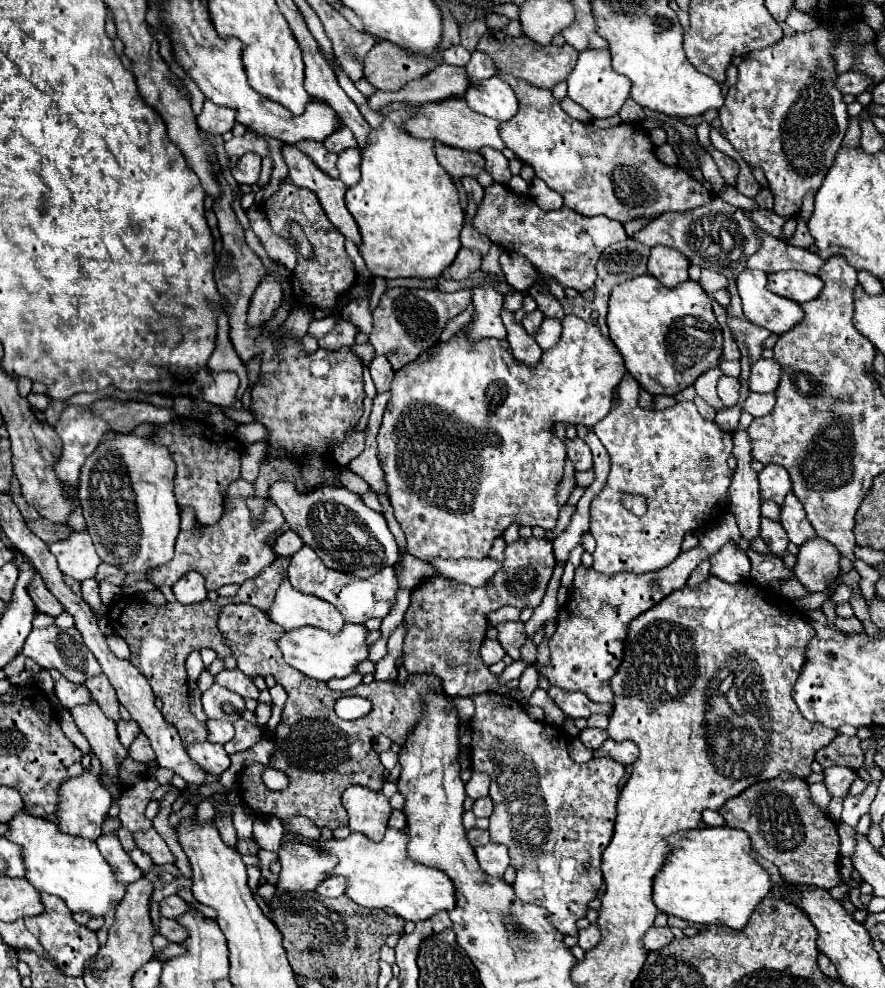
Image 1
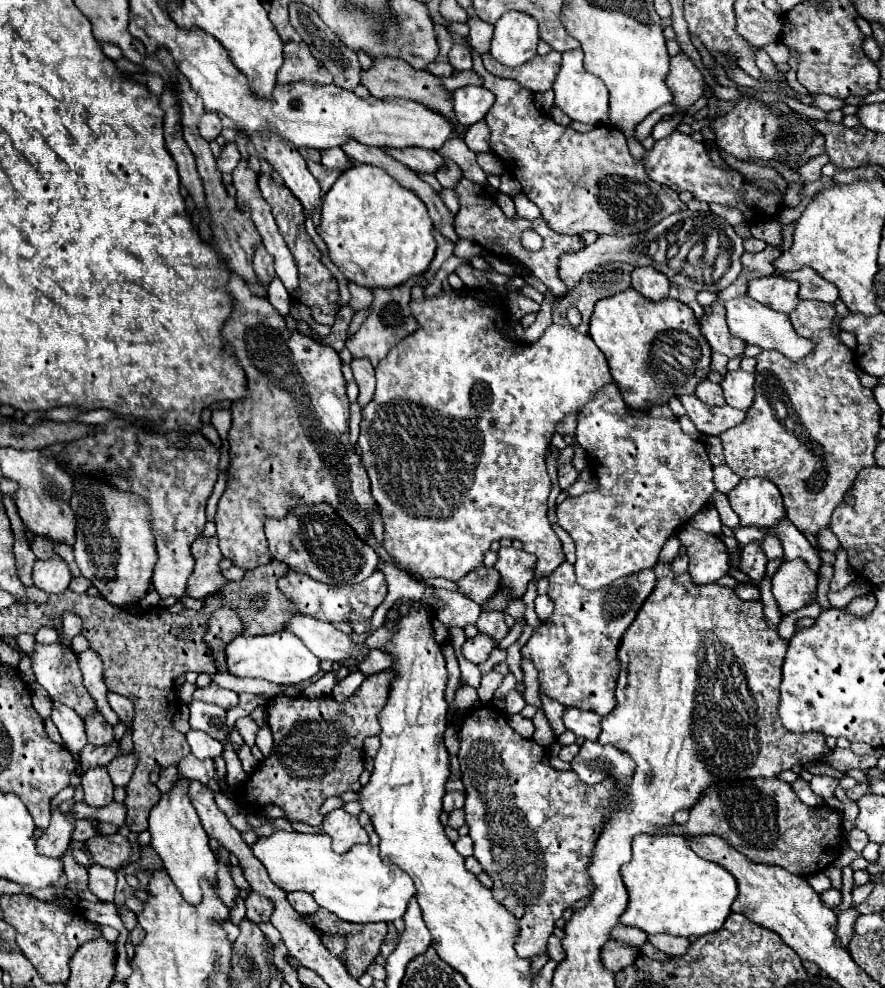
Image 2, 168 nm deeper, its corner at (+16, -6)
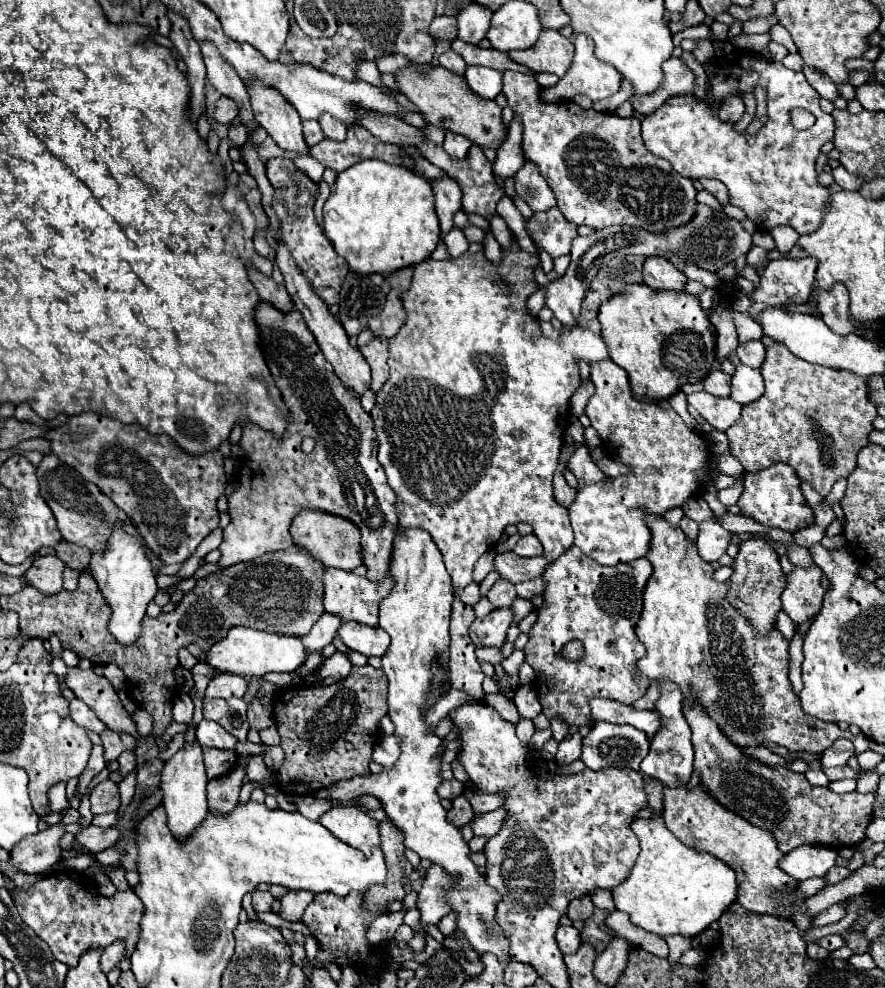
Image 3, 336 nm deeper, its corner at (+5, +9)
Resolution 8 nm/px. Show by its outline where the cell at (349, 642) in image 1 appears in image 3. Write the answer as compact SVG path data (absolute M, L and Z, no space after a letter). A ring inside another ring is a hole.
M233 627L225 639L217 641L211 649L205 651L205 663L219 673L231 675L265 675L265 673L293 673L305 663L305 647L299 637L285 637L275 633L265 633L249 627Z

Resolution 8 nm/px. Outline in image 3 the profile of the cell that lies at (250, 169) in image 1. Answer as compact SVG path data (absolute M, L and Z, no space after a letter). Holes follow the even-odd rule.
M237 123L237 125L231 125L229 127L229 139L235 143L235 145L243 145L247 141L247 127L243 123Z

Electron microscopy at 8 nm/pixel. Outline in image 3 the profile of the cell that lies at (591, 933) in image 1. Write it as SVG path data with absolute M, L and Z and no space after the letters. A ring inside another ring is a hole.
M559 927L557 929L557 943L561 953L575 953L581 945L581 935L575 927Z

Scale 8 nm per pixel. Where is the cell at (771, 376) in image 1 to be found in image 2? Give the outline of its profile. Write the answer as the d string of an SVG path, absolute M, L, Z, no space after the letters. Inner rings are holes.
M744 370L728 372L722 380L722 390L726 404L740 410L748 410L754 402L754 374Z

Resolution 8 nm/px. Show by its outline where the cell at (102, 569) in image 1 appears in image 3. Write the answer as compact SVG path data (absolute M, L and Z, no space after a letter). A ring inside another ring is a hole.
M65 567L65 571L63 571L63 589L65 591L75 591L77 589L77 579L79 579L79 571Z

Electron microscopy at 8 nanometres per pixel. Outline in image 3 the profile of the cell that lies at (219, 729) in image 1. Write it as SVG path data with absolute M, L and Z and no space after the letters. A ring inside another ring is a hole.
M201 721L197 725L197 741L203 747L215 747L215 749L233 749L237 739L231 737L219 723L215 721Z

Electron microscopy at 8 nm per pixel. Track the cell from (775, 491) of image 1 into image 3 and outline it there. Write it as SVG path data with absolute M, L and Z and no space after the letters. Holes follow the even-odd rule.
M775 463L769 469L757 473L745 473L745 491L737 501L737 507L741 509L741 515L753 517L757 523L765 527L777 527L787 533L805 529L815 521L813 509L809 507L799 489L799 477L787 463Z

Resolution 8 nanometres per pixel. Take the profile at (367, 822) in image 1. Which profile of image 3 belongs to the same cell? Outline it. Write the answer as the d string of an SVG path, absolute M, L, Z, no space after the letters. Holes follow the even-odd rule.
M335 805L327 813L323 813L319 821L337 839L367 853L367 857L371 857L371 851L381 845L379 823L357 807Z

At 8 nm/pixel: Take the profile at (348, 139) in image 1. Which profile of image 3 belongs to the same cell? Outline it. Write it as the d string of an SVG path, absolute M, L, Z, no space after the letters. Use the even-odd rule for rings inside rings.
M303 121L303 137L305 137L305 143L307 143L309 147L313 147L313 145L317 145L319 141L325 139L325 135L323 135L323 131L319 129L319 123L317 123L317 121Z

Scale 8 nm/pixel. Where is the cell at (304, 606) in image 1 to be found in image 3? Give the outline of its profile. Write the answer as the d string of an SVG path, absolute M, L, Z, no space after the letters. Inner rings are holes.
M343 623L339 627L339 635L349 649L359 651L367 657L383 657L389 649L387 633L383 633L383 629L377 627L371 629L359 623Z

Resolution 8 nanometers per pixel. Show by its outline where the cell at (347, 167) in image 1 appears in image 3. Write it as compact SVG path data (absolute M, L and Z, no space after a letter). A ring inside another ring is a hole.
M321 113L321 115L319 115L319 125L321 125L325 137L329 137L329 139L343 141L343 137L345 137L345 133L347 133L347 125L341 123L339 119L335 119L335 117L329 115L329 113Z

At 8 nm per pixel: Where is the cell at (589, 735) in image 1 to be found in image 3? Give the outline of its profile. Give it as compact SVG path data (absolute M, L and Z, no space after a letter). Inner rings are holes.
M575 733L575 735L571 735L569 739L565 739L565 741L559 743L559 751L557 751L557 755L555 755L555 763L557 763L559 767L571 765L573 761L579 759L579 755L581 755L581 739L583 739L583 737L581 737L579 733Z

